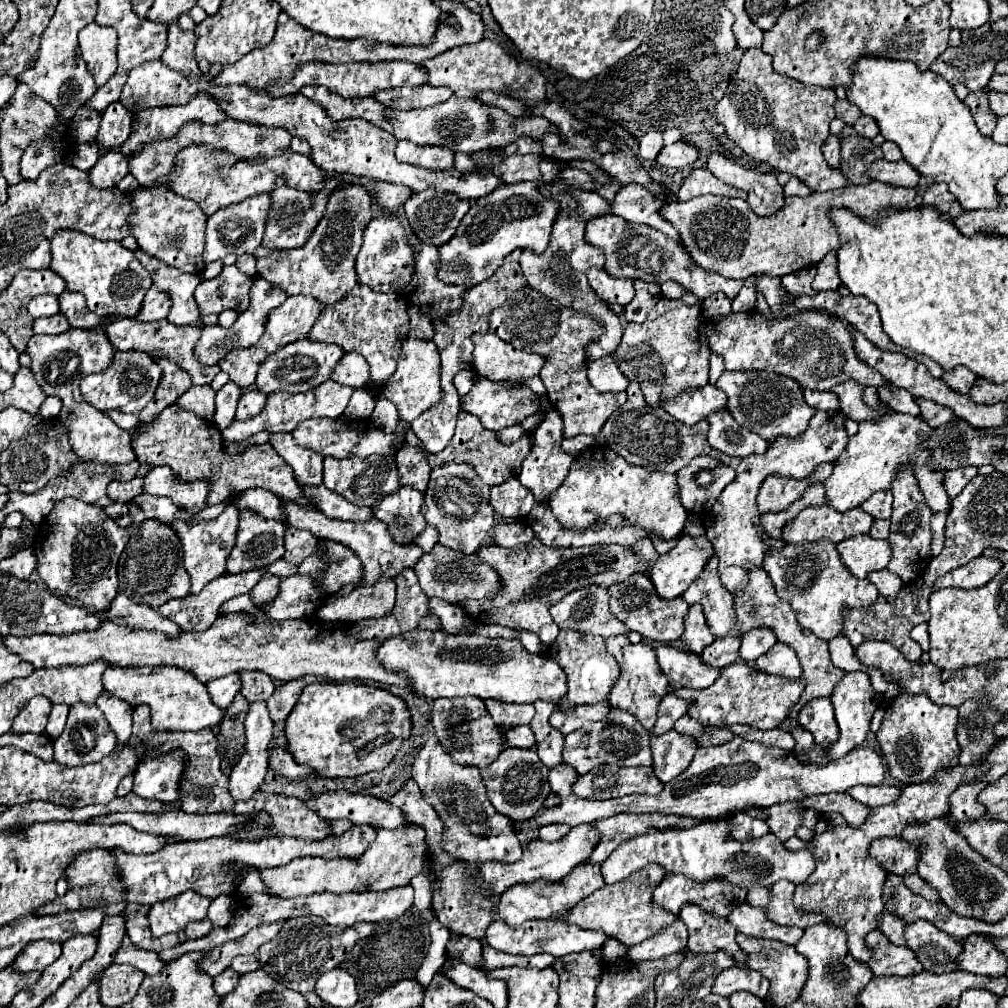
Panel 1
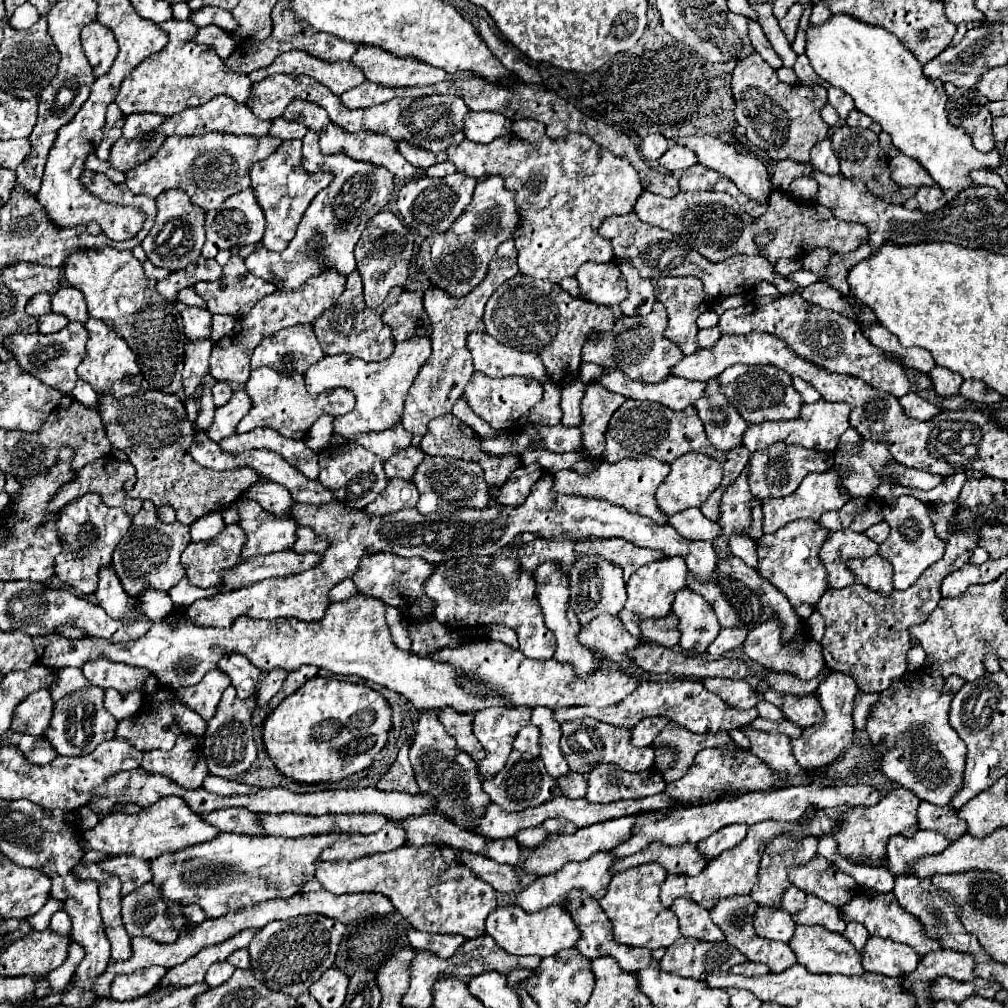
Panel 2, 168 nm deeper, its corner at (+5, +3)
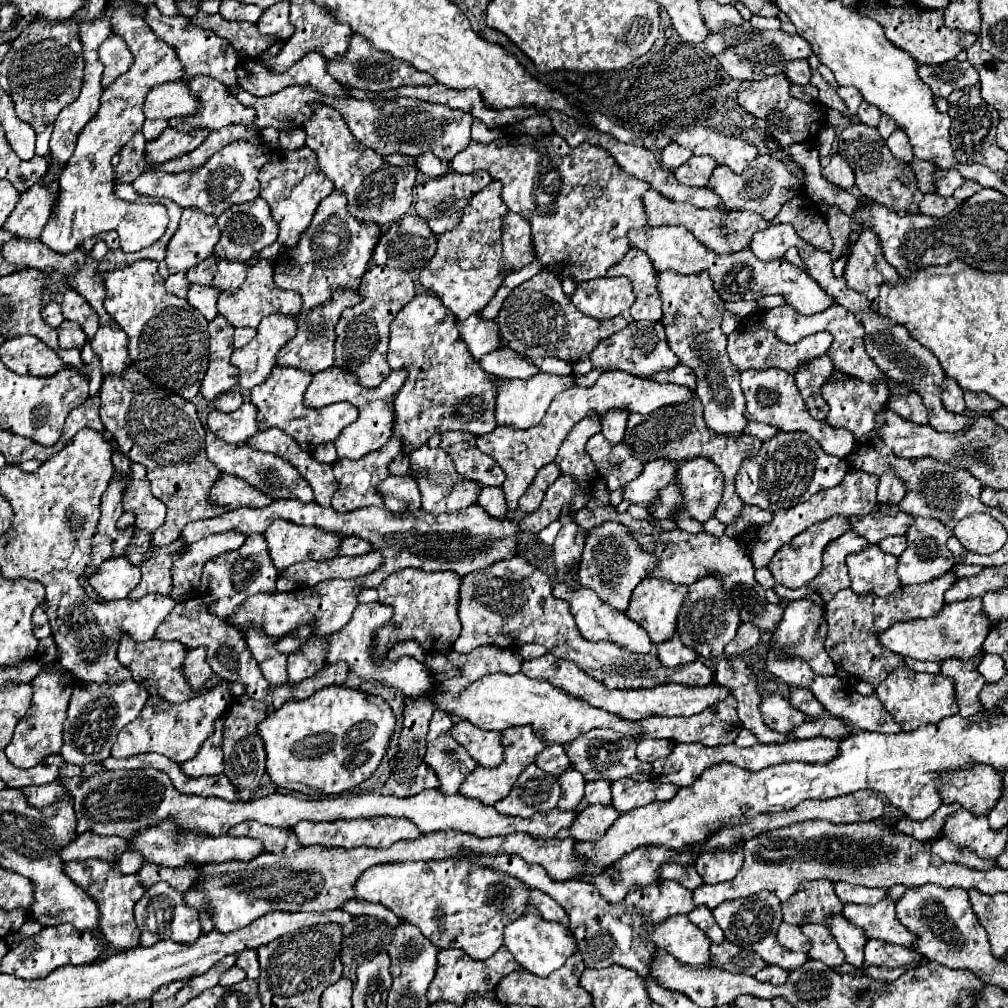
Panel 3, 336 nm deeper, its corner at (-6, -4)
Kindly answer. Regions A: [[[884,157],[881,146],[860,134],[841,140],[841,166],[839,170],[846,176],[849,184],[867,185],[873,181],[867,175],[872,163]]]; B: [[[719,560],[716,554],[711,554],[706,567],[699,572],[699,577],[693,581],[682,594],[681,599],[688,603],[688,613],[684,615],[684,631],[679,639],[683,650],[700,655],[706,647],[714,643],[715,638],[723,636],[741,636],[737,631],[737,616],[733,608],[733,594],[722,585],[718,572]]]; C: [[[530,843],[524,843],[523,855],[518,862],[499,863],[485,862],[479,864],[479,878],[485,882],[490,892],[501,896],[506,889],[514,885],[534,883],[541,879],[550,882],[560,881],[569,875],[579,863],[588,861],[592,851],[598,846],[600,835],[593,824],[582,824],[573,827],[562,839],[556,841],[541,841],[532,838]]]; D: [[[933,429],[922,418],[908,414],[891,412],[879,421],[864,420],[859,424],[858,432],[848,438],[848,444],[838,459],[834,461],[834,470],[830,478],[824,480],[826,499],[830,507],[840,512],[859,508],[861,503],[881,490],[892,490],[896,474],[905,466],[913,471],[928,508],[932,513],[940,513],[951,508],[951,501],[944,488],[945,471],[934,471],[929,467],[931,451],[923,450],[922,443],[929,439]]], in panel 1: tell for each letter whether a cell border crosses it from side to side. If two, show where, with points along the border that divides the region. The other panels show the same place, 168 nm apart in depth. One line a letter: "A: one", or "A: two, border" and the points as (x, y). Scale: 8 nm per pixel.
A: one
B: two, border (689, 606), (697, 603), (702, 608), (707, 625), (715, 637)
C: one
D: one

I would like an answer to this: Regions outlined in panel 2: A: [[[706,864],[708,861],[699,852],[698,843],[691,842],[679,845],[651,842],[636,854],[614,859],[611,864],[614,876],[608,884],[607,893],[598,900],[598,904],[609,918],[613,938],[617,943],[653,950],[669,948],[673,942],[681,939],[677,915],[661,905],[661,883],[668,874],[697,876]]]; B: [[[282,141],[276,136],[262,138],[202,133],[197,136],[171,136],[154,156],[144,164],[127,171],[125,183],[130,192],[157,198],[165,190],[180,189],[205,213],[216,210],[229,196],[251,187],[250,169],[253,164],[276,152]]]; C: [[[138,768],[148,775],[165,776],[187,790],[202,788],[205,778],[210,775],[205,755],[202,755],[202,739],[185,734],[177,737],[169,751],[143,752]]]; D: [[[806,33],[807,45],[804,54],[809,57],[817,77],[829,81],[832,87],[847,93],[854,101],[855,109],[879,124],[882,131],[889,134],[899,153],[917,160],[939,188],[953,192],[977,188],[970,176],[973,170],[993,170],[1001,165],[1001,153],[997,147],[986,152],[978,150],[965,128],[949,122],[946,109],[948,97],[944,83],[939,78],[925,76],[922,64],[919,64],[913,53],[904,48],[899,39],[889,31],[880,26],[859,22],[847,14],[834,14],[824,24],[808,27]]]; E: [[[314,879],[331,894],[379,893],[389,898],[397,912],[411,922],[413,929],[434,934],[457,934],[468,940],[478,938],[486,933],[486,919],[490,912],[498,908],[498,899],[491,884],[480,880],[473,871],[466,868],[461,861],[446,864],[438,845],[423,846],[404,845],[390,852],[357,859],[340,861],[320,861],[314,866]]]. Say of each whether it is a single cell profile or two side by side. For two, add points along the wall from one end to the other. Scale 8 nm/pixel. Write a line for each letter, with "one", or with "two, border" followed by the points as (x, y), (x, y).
A: two, border (614, 873), (645, 862), (657, 862), (668, 873)
B: one
C: one
D: one
E: one

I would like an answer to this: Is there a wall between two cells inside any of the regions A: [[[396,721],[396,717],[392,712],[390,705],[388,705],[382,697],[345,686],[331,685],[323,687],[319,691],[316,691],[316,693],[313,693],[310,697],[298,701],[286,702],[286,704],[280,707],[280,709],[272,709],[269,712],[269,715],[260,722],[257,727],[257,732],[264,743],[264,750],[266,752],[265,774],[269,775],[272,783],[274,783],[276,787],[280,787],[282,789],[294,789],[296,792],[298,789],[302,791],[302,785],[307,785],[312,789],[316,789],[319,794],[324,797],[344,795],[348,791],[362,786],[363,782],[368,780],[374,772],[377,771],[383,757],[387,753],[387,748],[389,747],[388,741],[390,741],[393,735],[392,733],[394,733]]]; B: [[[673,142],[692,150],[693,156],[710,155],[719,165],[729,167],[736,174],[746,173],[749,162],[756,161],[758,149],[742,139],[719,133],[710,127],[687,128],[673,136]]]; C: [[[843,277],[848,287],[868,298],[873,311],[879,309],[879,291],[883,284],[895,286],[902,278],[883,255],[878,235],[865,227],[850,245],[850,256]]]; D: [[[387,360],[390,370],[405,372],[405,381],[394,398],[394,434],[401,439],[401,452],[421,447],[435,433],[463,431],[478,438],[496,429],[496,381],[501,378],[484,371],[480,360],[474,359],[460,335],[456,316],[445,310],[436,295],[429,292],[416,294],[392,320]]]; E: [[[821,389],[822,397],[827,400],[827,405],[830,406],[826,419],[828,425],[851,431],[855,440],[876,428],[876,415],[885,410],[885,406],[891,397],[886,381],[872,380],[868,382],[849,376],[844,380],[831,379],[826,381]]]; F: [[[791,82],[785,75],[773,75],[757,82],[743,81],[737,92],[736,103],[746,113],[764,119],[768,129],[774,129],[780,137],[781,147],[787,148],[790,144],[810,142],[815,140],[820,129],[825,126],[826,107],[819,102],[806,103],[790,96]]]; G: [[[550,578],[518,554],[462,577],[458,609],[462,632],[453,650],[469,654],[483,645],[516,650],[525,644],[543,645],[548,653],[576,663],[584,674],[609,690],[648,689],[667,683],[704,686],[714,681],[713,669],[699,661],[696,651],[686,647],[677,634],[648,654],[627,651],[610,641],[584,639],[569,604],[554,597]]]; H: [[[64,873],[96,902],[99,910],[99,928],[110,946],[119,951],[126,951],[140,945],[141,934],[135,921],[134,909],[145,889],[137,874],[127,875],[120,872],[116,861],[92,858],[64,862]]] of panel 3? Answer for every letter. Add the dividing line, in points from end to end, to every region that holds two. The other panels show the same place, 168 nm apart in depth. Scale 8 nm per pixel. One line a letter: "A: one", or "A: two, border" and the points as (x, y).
A: one
B: one
C: one
D: one
E: one
F: one
G: two, border (655, 649), (657, 658), (665, 666), (672, 667), (697, 660)
H: one

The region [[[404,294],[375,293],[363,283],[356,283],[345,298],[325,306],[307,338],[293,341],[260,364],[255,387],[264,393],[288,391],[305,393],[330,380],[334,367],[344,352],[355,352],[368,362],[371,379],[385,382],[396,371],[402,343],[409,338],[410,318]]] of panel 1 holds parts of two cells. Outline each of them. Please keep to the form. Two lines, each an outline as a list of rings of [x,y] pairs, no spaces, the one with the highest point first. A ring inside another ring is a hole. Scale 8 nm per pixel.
[[[356,283],[345,298],[325,306],[307,338],[338,345],[347,353],[362,355],[368,362],[371,379],[374,382],[385,382],[396,371],[402,343],[409,338],[407,306],[404,294],[375,293],[363,283]]]
[[[308,338],[293,341],[276,353],[269,355],[269,358],[260,364],[256,374],[255,387],[267,394],[276,391],[288,391],[290,394],[311,391],[314,387],[330,380],[334,367],[342,355],[344,355],[344,350],[338,345],[311,341]]]

